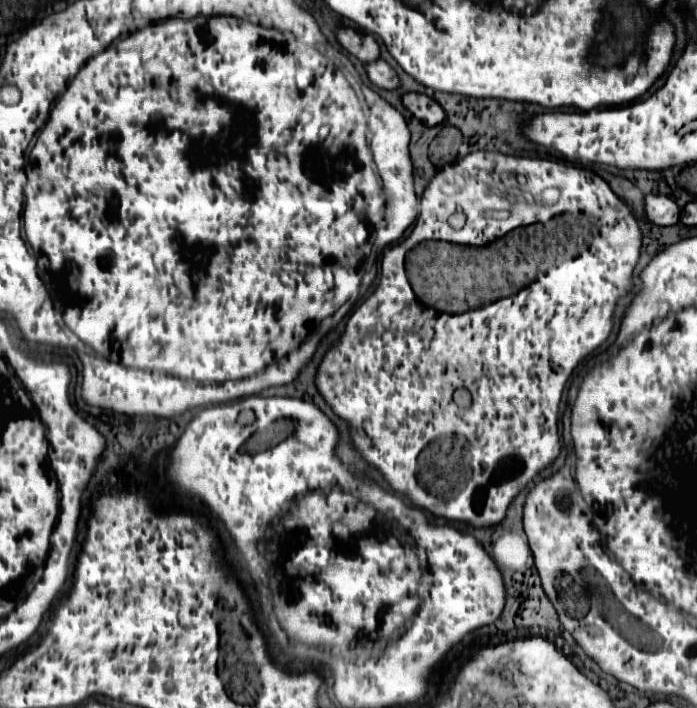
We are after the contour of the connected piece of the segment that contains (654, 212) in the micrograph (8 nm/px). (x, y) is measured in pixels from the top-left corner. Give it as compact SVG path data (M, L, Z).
M648 194L646 196L646 216L652 224L658 226L672 226L680 218L680 208L666 196Z

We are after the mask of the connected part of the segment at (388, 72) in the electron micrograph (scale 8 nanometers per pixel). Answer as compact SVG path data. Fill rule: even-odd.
M374 60L374 62L368 62L366 64L366 74L370 78L372 84L376 84L378 88L386 88L386 90L392 90L392 88L398 88L398 78L396 78L396 72L384 62L384 60Z

